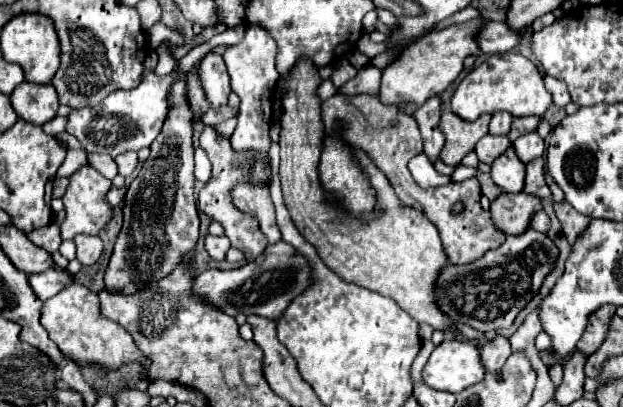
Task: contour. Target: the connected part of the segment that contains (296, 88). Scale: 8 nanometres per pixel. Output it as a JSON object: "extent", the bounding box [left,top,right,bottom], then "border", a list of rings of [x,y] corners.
{"extent":[278,60,454,332],"border":[[[300,60],[278,82],[278,86],[286,90],[282,98],[284,114],[280,118],[280,180],[290,218],[294,220],[306,242],[310,242],[318,250],[322,262],[342,280],[396,300],[420,324],[424,322],[434,330],[452,332],[454,324],[452,320],[448,320],[448,316],[444,316],[444,312],[440,312],[434,296],[436,280],[444,266],[448,266],[438,230],[424,216],[424,212],[404,206],[388,182],[380,182],[384,174],[362,150],[356,150],[356,158],[360,166],[370,174],[370,182],[378,192],[380,208],[386,214],[382,214],[374,222],[364,224],[350,220],[338,208],[324,204],[324,192],[318,180],[318,160],[324,136],[320,98],[316,96],[318,84],[320,76],[310,60]]]}

